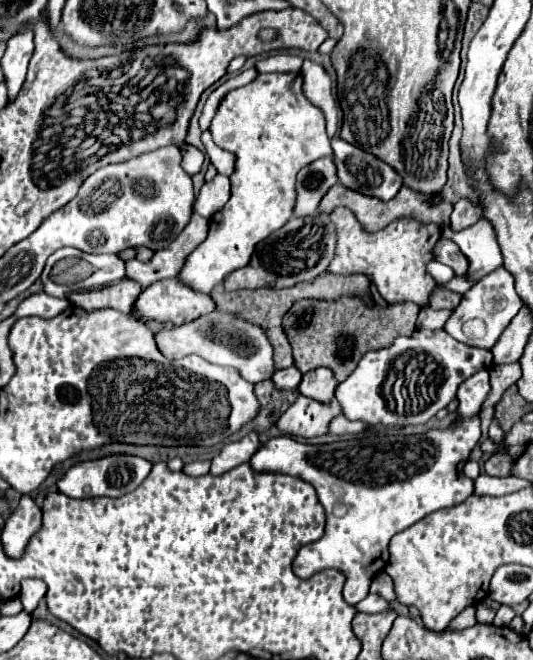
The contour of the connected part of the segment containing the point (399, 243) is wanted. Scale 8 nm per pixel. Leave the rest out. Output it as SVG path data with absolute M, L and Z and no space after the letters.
M336 207L330 213L330 221L336 229L336 253L324 273L336 275L352 275L360 273L370 277L376 291L386 303L404 303L412 301L416 305L424 305L436 281L428 275L426 263L434 259L434 245L440 239L440 227L434 223L422 225L414 219L394 221L386 229L378 233L366 233L356 221L354 213L346 207Z

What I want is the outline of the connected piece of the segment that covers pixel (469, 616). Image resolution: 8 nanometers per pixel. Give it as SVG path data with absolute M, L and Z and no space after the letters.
M470 605L468 609L464 609L456 619L452 619L450 627L452 629L466 629L466 627L472 627L476 625L476 607Z

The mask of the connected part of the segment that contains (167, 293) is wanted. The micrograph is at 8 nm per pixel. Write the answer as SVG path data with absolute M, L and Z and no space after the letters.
M176 277L174 279L166 279L166 281L158 281L150 287L146 287L140 297L134 303L134 315L138 321L142 323L172 323L172 325L184 325L188 321L194 321L200 315L206 315L208 311L214 311L214 301L210 295L202 295L192 291L188 285L180 283Z

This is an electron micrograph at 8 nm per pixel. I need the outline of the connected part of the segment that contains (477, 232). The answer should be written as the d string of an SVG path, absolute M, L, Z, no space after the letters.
M478 221L476 225L464 229L464 231L448 231L448 237L460 247L460 251L470 261L466 279L476 283L502 263L500 245L496 239L496 233L488 221Z

